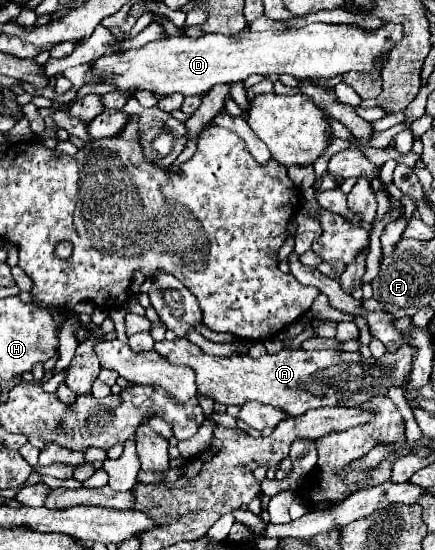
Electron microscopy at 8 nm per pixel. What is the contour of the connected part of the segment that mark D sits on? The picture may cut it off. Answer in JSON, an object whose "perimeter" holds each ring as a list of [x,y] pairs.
{"perimeter":[[[387,22],[377,30],[363,30],[359,26],[345,26],[345,24],[311,24],[301,30],[279,30],[279,32],[253,32],[249,28],[241,30],[237,36],[223,36],[223,34],[205,34],[201,38],[189,36],[167,36],[163,40],[149,42],[141,48],[127,50],[125,54],[109,54],[101,56],[95,66],[95,76],[105,74],[109,84],[117,84],[119,90],[139,88],[149,90],[155,94],[173,94],[179,92],[183,96],[199,96],[211,90],[215,84],[231,84],[237,80],[245,80],[251,74],[291,74],[297,80],[307,78],[331,78],[343,72],[367,72],[373,68],[373,60],[381,54],[387,56],[389,50],[403,38],[403,26]]]}

